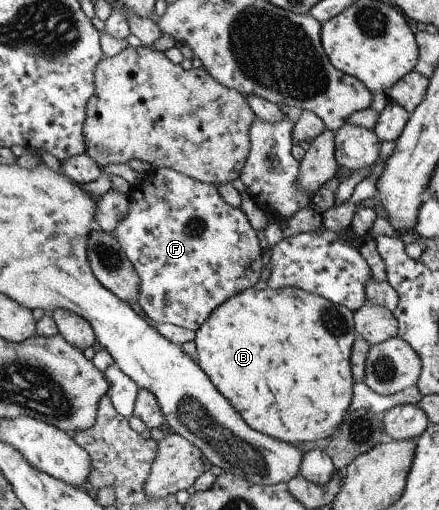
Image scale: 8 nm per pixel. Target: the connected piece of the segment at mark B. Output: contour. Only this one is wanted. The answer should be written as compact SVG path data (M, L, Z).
M266 287L262 290L247 288L234 293L234 296L219 304L206 317L206 320L195 330L194 342L196 344L196 361L199 367L208 375L212 384L220 391L220 394L235 408L235 411L244 419L244 422L265 435L287 442L288 444L298 444L320 440L327 436L335 436L339 426L344 420L344 414L348 412L348 407L352 400L352 388L355 380L350 366L351 348L356 340L357 334L354 328L353 312L344 305L339 305L330 300L322 298L298 287L286 287L274 290Z

